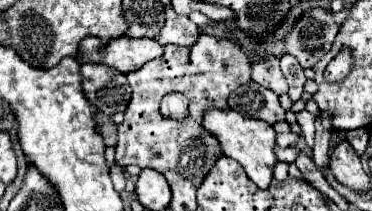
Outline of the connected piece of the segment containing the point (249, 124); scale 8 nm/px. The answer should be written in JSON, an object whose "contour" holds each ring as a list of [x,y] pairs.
{"contour":[[[211,109],[205,113],[203,125],[209,133],[215,133],[215,137],[219,137],[221,149],[227,157],[235,159],[237,163],[243,165],[247,177],[259,187],[259,189],[267,189],[273,181],[273,169],[277,165],[277,155],[275,155],[275,129],[259,119],[249,119],[239,115],[233,109],[221,111],[221,109]]]}

